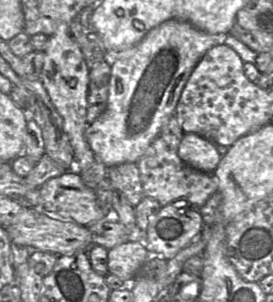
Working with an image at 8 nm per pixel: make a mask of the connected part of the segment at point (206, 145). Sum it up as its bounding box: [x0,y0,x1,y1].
[177,133,222,174]

